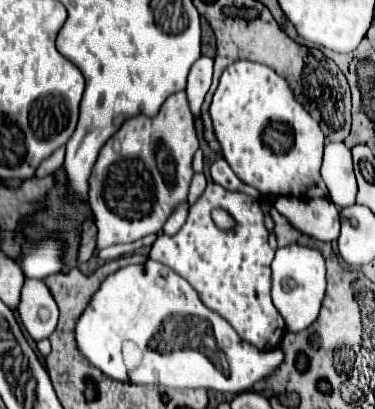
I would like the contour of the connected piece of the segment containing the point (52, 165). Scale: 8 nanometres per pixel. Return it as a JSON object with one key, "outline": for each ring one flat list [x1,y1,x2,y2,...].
{"outline":[[59,147,51,157,47,157,47,159,37,167,37,173,35,173,35,175,37,175,37,177,47,177,47,175,59,171,61,165,63,165,63,157,65,157,65,147]]}

